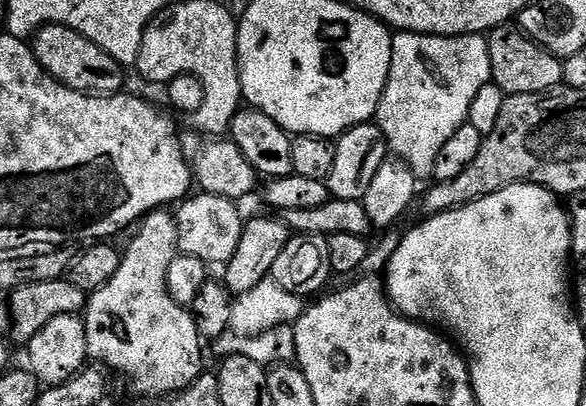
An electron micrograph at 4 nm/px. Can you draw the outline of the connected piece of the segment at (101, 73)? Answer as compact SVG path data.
M45 24L33 36L33 47L37 62L59 84L78 92L97 96L114 96L122 93L124 65L117 63L101 46L85 38L77 30L64 24Z

